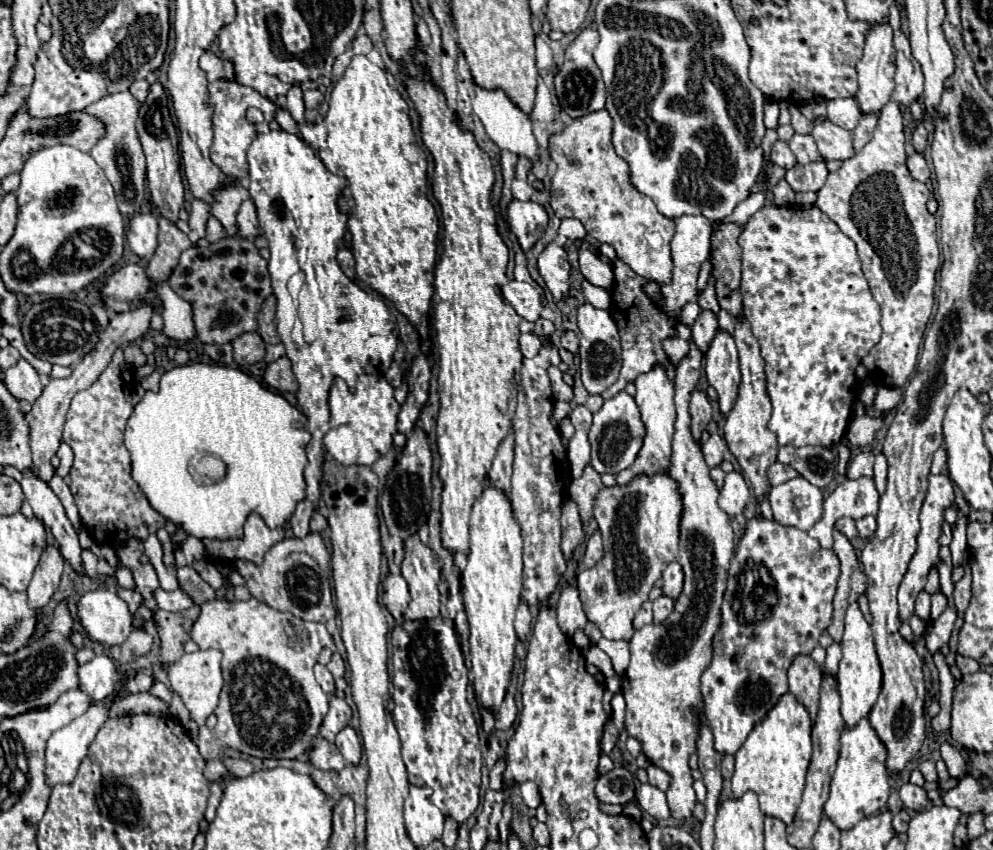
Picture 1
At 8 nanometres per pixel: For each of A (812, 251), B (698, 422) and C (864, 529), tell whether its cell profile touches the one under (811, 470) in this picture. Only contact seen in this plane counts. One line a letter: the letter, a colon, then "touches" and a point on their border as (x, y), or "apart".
A: touches (805, 445)
B: apart
C: apart

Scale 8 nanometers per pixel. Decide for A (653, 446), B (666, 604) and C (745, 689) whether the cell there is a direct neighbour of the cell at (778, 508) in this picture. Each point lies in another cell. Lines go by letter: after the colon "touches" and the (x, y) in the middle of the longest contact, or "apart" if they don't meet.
A: apart
B: apart
C: touches (789, 526)

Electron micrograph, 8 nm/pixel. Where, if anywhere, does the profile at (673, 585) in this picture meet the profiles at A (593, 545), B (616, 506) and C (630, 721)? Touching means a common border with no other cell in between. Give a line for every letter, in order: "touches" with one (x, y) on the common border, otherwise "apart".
A: apart
B: touches (665, 568)
C: touches (684, 578)

